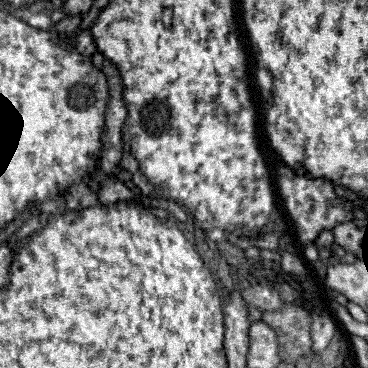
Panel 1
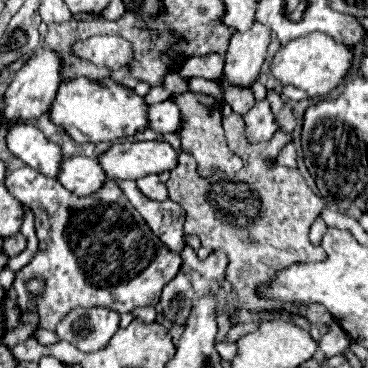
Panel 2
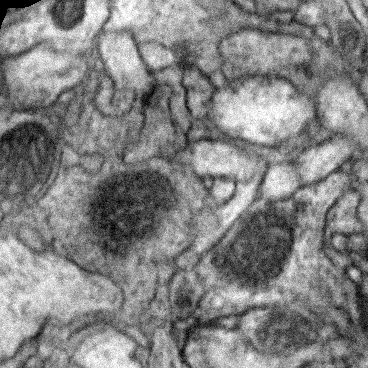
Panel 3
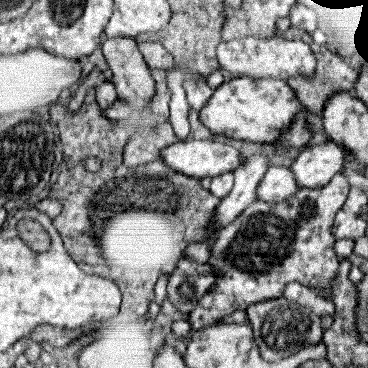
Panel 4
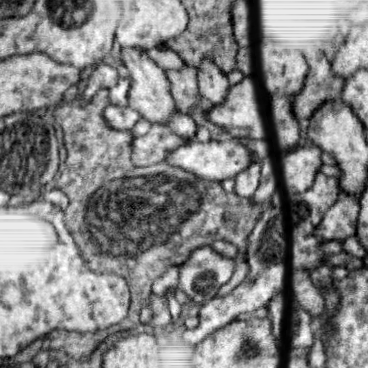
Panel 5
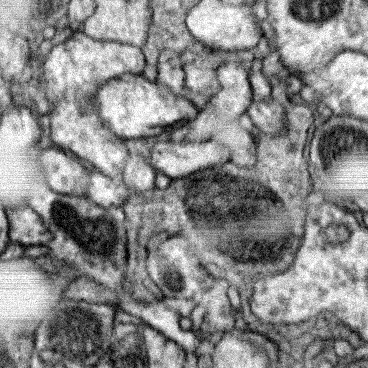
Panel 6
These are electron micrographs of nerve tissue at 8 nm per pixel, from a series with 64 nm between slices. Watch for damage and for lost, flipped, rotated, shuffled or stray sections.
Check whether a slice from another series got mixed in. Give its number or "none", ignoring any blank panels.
1

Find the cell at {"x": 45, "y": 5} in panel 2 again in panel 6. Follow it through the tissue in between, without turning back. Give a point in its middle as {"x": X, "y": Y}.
{"x": 79, "y": 9}

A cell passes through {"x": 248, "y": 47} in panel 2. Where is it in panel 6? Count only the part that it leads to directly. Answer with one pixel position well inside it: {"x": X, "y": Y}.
{"x": 234, "y": 100}

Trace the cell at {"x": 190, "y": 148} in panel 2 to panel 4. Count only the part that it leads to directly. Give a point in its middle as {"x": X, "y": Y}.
{"x": 155, "y": 133}

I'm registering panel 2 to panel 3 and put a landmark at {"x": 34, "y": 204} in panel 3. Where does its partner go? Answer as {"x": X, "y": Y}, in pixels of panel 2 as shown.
{"x": 325, "y": 207}

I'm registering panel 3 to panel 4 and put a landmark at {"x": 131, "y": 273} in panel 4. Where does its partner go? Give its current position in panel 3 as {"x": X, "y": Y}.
{"x": 132, "y": 270}

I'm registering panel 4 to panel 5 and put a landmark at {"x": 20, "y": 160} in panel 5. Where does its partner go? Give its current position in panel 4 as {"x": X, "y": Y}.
{"x": 18, "y": 162}

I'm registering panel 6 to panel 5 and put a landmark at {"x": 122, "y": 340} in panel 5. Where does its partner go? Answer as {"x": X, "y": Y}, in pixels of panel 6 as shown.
{"x": 257, "y": 334}

